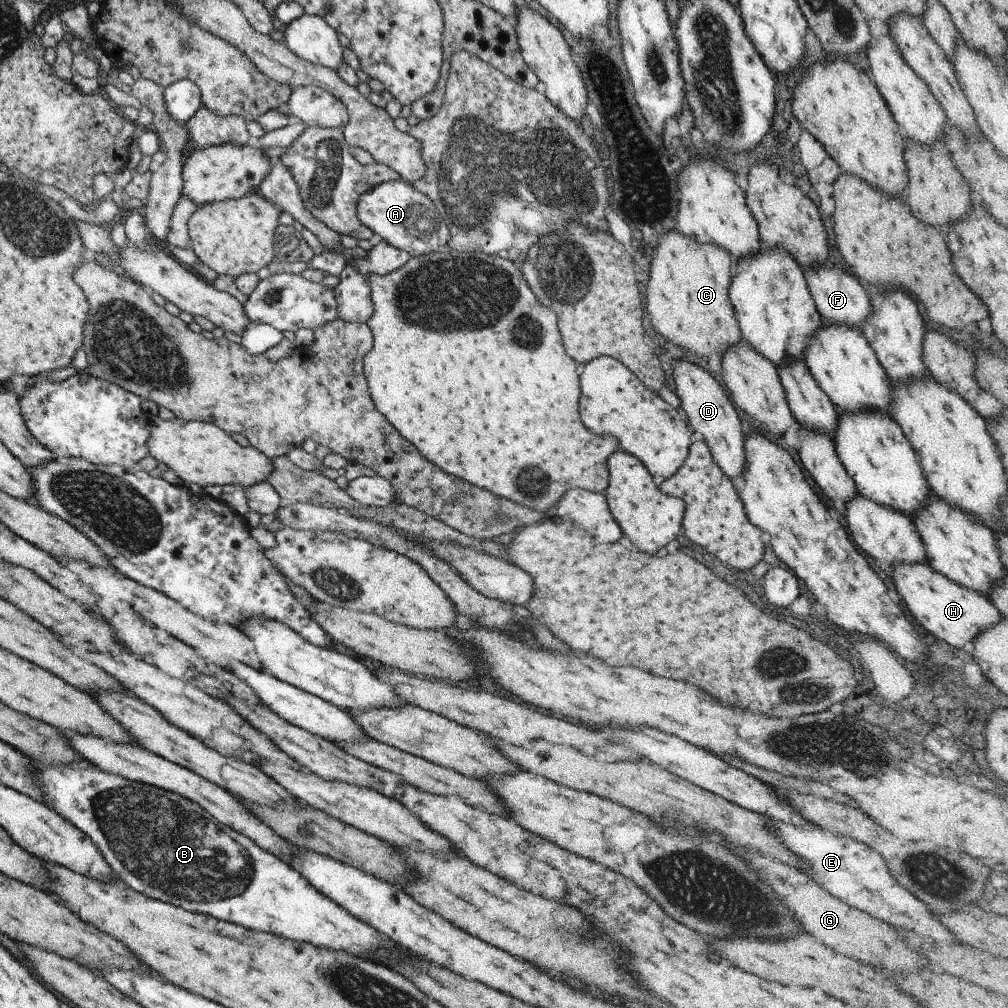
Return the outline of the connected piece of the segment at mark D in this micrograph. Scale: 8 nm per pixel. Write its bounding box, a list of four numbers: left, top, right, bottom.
[672,359,745,484]

